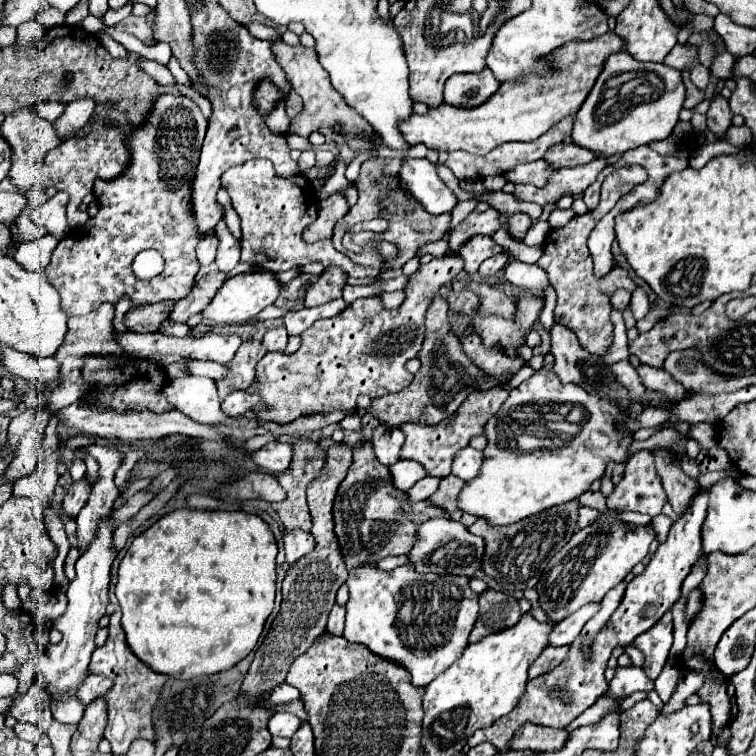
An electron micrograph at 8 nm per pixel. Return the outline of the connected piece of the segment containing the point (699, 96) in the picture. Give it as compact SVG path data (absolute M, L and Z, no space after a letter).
M689 69L681 71L683 83L685 83L685 91L687 91L687 97L685 97L683 107L685 107L685 109L693 109L695 105L699 105L699 103L705 99L705 95L703 95L703 91L699 91L697 87L693 87L693 83L691 83L691 79L689 79L687 75L689 75Z

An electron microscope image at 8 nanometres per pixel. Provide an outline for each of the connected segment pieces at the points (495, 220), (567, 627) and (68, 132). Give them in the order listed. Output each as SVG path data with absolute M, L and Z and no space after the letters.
M477 203L475 211L469 213L457 227L451 229L447 253L459 255L457 247L461 247L461 243L465 243L465 239L471 239L473 235L489 235L491 237L501 227L499 215L501 213L491 209L487 203Z
M589 603L585 607L581 607L579 611L575 611L573 615L569 615L567 619L563 619L561 623L553 625L553 631L549 635L549 647L561 647L561 645L571 645L575 641L575 637L581 633L583 625L599 611L597 603Z
M79 99L69 103L63 115L55 121L57 135L61 135L61 141L75 137L77 131L89 123L91 113L93 113L93 99Z

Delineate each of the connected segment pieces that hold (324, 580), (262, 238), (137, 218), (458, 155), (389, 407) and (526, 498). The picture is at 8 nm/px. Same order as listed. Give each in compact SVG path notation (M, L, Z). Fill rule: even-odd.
M343 443L333 445L327 451L327 467L323 467L323 471L307 485L307 503L313 521L311 533L315 535L315 549L309 555L303 555L297 563L293 563L287 569L287 575L283 579L281 611L275 617L271 631L267 633L261 649L255 653L255 659L241 685L241 691L249 695L261 695L263 691L271 691L273 687L285 681L293 659L305 653L315 643L315 639L323 635L327 615L335 605L337 589L347 581L349 571L343 563L343 557L337 547L337 537L333 533L331 507L333 507L337 487L345 479L349 467L351 467L351 449Z
M253 159L231 167L221 177L223 187L231 195L233 209L241 219L241 261L263 267L267 271L285 271L319 261L323 267L339 267L347 277L377 277L379 271L361 267L349 261L347 255L333 249L331 239L319 243L303 243L302 232L317 219L317 195L303 175L291 175L289 179L275 175L273 165L265 159Z
M167 93L167 95L161 95L161 97L153 103L153 109L151 109L151 113L149 113L147 123L145 123L143 127L133 129L133 133L131 133L131 137L129 137L129 141L127 141L127 147L129 147L129 151L131 151L131 165L129 165L127 171L125 171L121 177L117 177L117 179L111 179L111 181L97 181L97 185L95 185L95 189L93 189L93 195L95 195L95 199L97 199L97 203L99 203L99 213L97 213L93 219L89 219L89 221L81 227L81 235L75 235L75 243L67 243L67 235L65 235L65 239L59 241L59 245L57 245L55 251L53 251L51 263L49 263L47 271L45 271L47 279L51 281L51 285L61 293L63 311L65 311L69 317L73 317L73 315L87 315L89 311L97 309L97 307L103 305L103 303L113 303L113 305L115 305L121 297L129 297L129 299L131 299L131 307L135 309L135 307L159 303L159 301L163 301L163 299L183 299L185 295L189 295L189 291L191 291L191 287L193 287L193 283L195 283L195 275L197 275L197 271L199 271L199 263L197 263L197 257L195 257L195 245L197 245L201 239L215 235L213 231L209 231L207 235L199 235L199 233L197 233L197 229L195 229L195 219L193 219L193 213L191 213L191 203L189 203L189 199L191 199L191 181L193 181L193 175L195 175L195 169L197 169L199 149L201 149L201 143L203 143L207 125L209 125L207 119L201 115L199 107L197 107L189 97L181 97L181 95L171 95L171 93ZM145 249L157 249L157 251L163 255L163 259L165 259L165 269L163 269L161 275L157 275L157 277L153 277L153 279L149 279L149 281L139 281L139 279L133 275L131 263L133 263L135 255L141 253L141 251L145 251Z
M565 117L559 123L555 123L543 137L531 141L531 143L505 143L501 147L495 147L489 155L471 155L465 151L453 151L449 153L445 165L453 171L457 179L483 179L489 175L501 175L505 171L511 171L519 163L531 163L537 159L543 159L545 151L557 143L563 143L565 137L571 137L571 127L573 127L573 117Z
M435 295L427 313L425 313L425 343L419 353L421 369L417 371L415 379L411 385L395 395L387 395L381 399L373 399L373 415L385 423L399 427L403 423L421 423L421 425L437 425L449 415L457 411L457 407L465 401L465 397L473 391L481 389L493 389L497 387L497 379L489 379L485 371L475 367L475 363L465 355L461 349L457 337L449 331L449 321L447 321L447 301L441 295Z
M539 371L529 381L521 383L511 391L509 399L501 405L501 411L489 419L485 425L487 447L483 449L485 465L475 479L467 481L457 497L457 507L469 515L485 519L489 525L511 525L529 515L545 511L553 505L561 505L565 501L579 499L595 479L601 479L605 467L613 463L621 463L627 457L627 447L631 445L631 433L623 433L615 427L617 419L625 415L607 399L597 399L595 393L581 389L579 385L563 385L553 371ZM531 401L553 401L553 405L581 405L587 411L585 425L581 425L579 435L561 449L551 451L533 451L533 453L515 453L511 449L501 449L499 443L515 441L511 429L505 429L505 417L509 411L519 409L521 405L537 405ZM497 423L499 423L499 439L497 439Z

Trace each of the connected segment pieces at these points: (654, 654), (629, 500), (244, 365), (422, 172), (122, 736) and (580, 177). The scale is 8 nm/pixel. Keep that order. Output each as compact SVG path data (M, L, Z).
M665 613L661 621L655 627L651 627L651 631L645 631L631 643L633 647L643 651L645 671L651 679L657 679L657 675L661 673L667 661L671 643L673 643L673 615L671 613Z
M637 451L625 463L623 479L607 497L607 507L615 511L635 511L655 517L661 513L665 503L667 495L661 487L661 477L655 471L651 451Z
M243 341L241 347L237 349L235 357L225 363L229 373L223 379L217 379L217 391L219 391L219 401L223 403L225 397L233 391L247 389L253 383L255 377L255 363L267 353L265 347L261 347L259 341Z
M405 159L401 183L431 215L451 213L459 203L453 191L439 179L435 165L427 159Z
M115 609L109 619L111 619L109 621L109 637L103 647L93 651L89 671L97 673L97 675L111 677L115 681L111 691L103 695L103 699L109 707L109 723L105 727L105 739L111 743L113 755L125 755L129 751L129 745L133 739L137 739L137 737L143 737L149 741L155 739L151 709L153 709L167 677L151 671L149 667L145 667L143 661L139 661L133 655L133 651L129 649L129 645L125 641L125 633L121 629L121 609Z
M593 159L585 165L559 169L549 177L549 183L545 187L537 189L533 185L517 185L515 191L513 191L513 197L521 199L521 201L537 203L541 207L555 205L565 195L579 197L597 179L597 173L605 165L607 165L605 159Z

